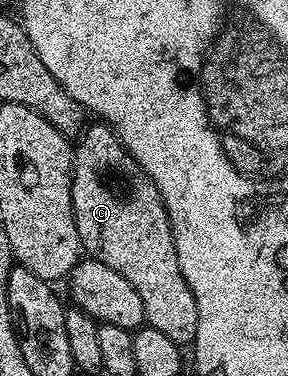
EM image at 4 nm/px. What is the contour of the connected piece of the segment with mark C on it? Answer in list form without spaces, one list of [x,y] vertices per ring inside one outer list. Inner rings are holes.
[[[86,125],[73,152],[71,200],[84,253],[119,272],[139,292],[148,325],[159,328],[177,346],[188,347],[197,335],[199,312],[179,268],[171,220],[159,188],[139,168],[113,128],[96,125]]]

